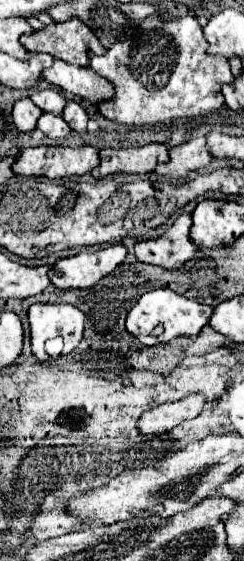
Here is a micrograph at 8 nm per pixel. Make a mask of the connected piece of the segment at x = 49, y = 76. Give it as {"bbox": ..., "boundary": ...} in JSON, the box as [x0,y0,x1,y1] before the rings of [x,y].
{"bbox":[43,58,113,104],"boundary":[[[55,58],[53,66],[43,70],[43,78],[61,90],[85,98],[93,104],[101,102],[103,98],[113,98],[113,84],[95,74],[91,66],[75,66]]]}

